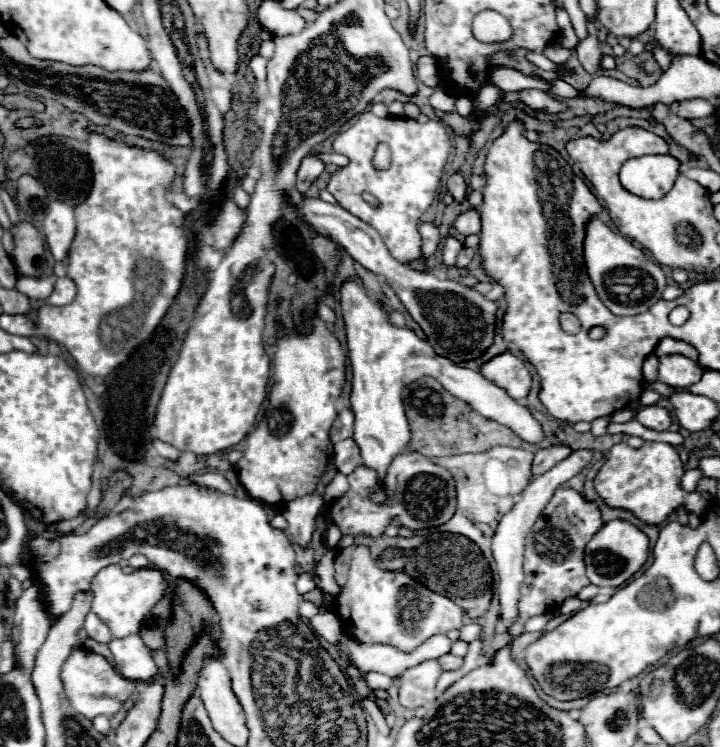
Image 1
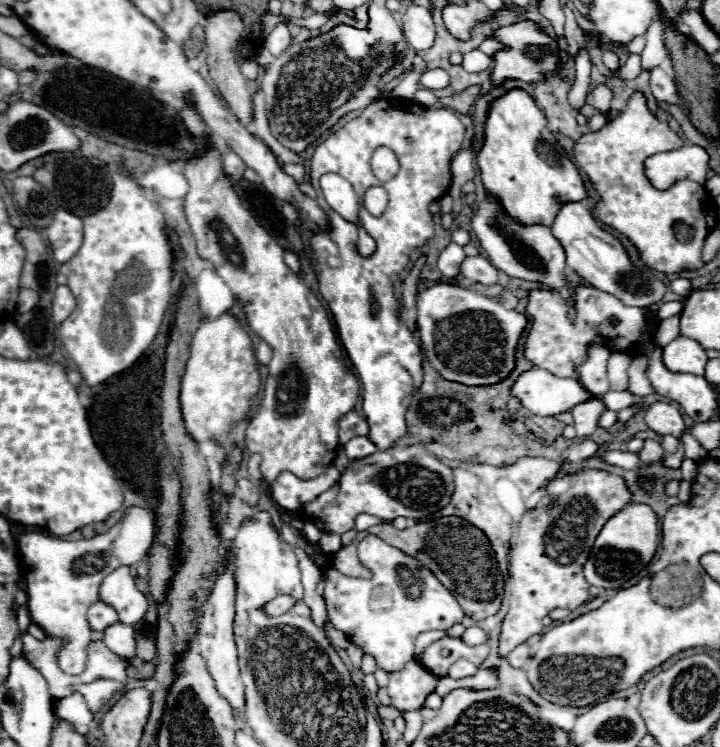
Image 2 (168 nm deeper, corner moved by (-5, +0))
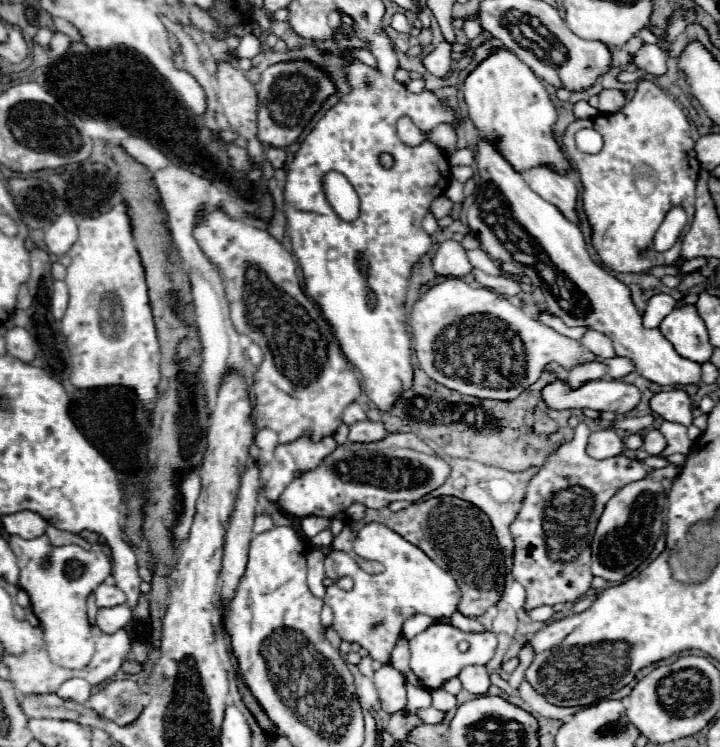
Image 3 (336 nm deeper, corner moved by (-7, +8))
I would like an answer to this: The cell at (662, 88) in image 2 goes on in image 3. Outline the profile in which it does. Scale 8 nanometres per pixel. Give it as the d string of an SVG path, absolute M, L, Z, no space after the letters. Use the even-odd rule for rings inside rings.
M644 44L634 56L632 62L652 76L664 76L666 74L666 56L656 44Z

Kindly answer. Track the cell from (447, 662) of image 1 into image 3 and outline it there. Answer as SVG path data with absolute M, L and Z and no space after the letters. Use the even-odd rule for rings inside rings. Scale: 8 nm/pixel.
M472 664L472 666L464 666L462 672L458 674L464 690L472 692L472 694L486 694L490 688L490 676L486 674L484 666Z

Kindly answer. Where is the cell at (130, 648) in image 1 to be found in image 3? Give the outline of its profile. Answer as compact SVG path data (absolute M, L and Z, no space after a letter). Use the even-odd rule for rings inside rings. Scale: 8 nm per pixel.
M122 604L112 608L100 608L96 616L96 626L106 634L114 634L124 626L128 626L130 620L132 620L132 610L126 604Z

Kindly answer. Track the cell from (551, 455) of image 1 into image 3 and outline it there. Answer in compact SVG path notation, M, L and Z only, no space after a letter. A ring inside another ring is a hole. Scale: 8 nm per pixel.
M598 430L590 434L586 452L592 458L612 458L612 456L618 456L622 448L624 448L622 438L618 438L614 430Z

